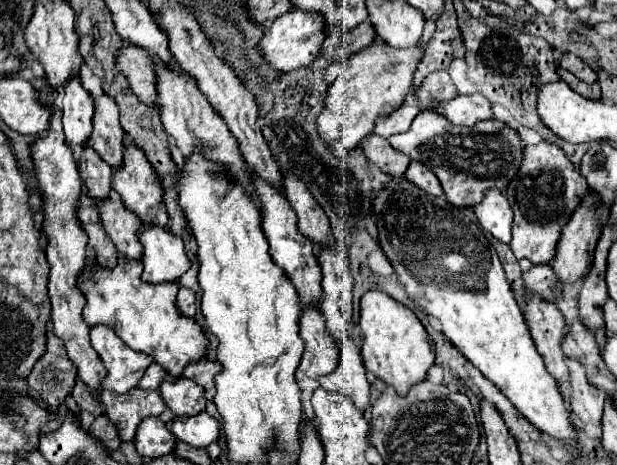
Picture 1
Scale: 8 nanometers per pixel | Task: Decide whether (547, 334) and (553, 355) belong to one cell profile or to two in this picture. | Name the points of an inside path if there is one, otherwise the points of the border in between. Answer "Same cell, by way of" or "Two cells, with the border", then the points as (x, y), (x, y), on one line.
Same cell, by way of (551, 345)

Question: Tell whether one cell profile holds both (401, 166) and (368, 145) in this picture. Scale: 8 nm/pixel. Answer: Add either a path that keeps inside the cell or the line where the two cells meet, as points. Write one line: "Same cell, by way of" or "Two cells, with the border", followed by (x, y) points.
Same cell, by way of (384, 155)

